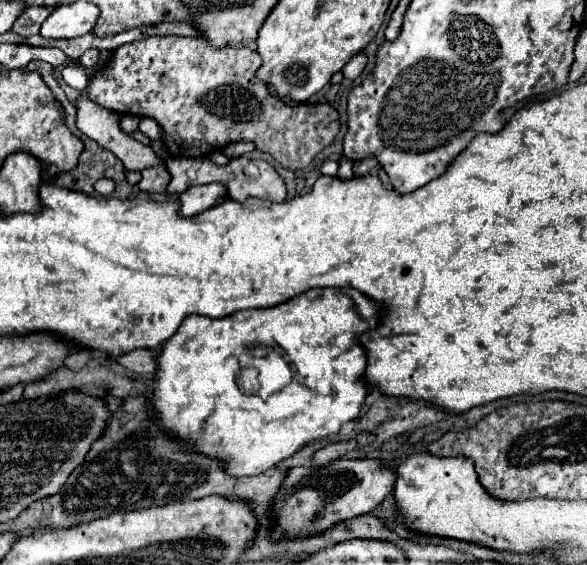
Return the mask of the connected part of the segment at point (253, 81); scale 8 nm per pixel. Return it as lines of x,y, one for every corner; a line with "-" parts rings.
147,37
133,43
125,43
111,51
109,65
95,73
87,83
89,99
115,113
151,117
163,129
163,143
171,155
181,157
207,157
211,151
225,147
233,141
251,141
259,151
271,153
283,167
301,169
327,147
339,133
339,113
331,105
307,103
301,107
289,107
275,97
267,85
257,77
261,57
247,47
213,47
203,37

